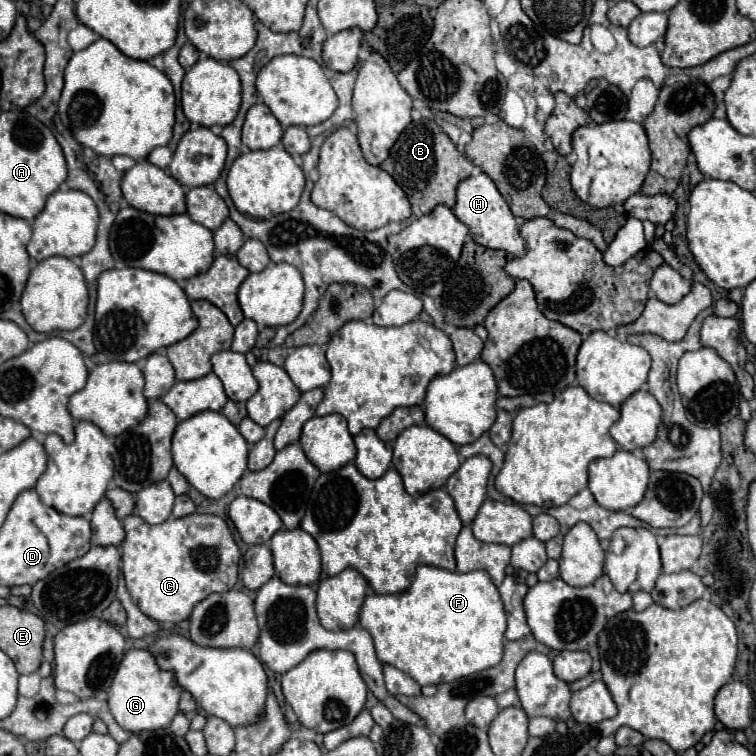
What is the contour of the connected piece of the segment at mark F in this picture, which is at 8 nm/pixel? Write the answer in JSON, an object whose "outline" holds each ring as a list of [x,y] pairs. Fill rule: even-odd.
{"outline":[[[421,565],[407,591],[369,595],[359,625],[371,633],[381,663],[401,669],[419,685],[439,685],[495,667],[503,659],[507,615],[485,571],[459,573]]]}

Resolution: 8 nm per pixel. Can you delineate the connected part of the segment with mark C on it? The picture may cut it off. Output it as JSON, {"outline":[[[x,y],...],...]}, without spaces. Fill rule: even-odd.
{"outline":[[[193,513],[193,515],[181,517],[181,519],[167,519],[167,521],[159,523],[159,525],[149,525],[149,523],[145,523],[141,517],[129,515],[127,519],[123,519],[123,527],[125,527],[127,537],[125,537],[125,541],[121,543],[121,553],[123,553],[123,575],[125,575],[125,581],[127,581],[127,589],[129,589],[129,593],[131,593],[133,603],[135,603],[147,617],[151,617],[151,619],[155,619],[155,621],[159,621],[159,623],[165,623],[165,621],[167,621],[167,623],[181,623],[181,621],[189,619],[195,603],[203,601],[203,599],[205,599],[207,595],[211,595],[211,593],[229,591],[229,589],[233,589],[233,585],[237,583],[237,571],[239,571],[241,551],[239,551],[235,539],[233,539],[233,535],[231,535],[227,523],[225,523],[221,517],[217,517],[217,515],[199,515],[199,513]]]}

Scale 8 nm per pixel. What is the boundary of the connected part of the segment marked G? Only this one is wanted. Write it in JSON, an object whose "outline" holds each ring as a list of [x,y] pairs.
{"outline":[[[131,649],[125,653],[109,689],[109,709],[115,721],[129,733],[163,729],[179,713],[181,689],[171,671],[161,671],[153,655],[145,649]]]}

